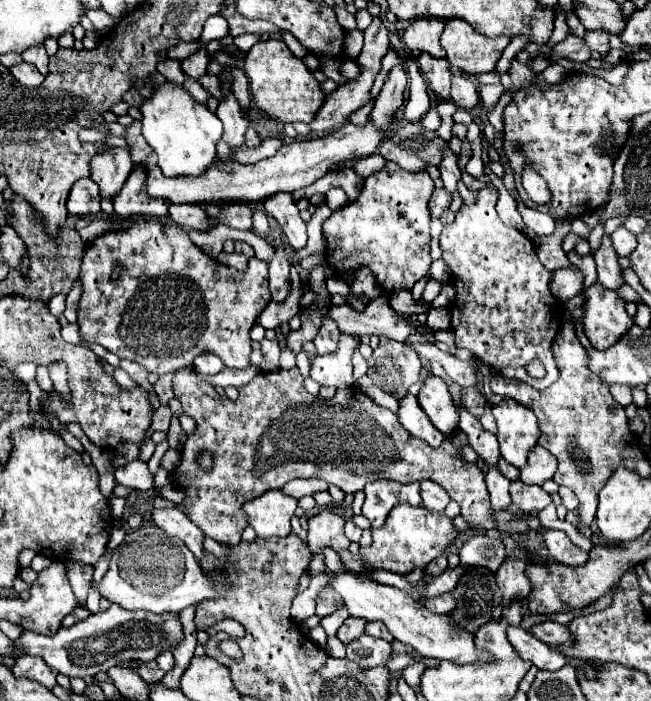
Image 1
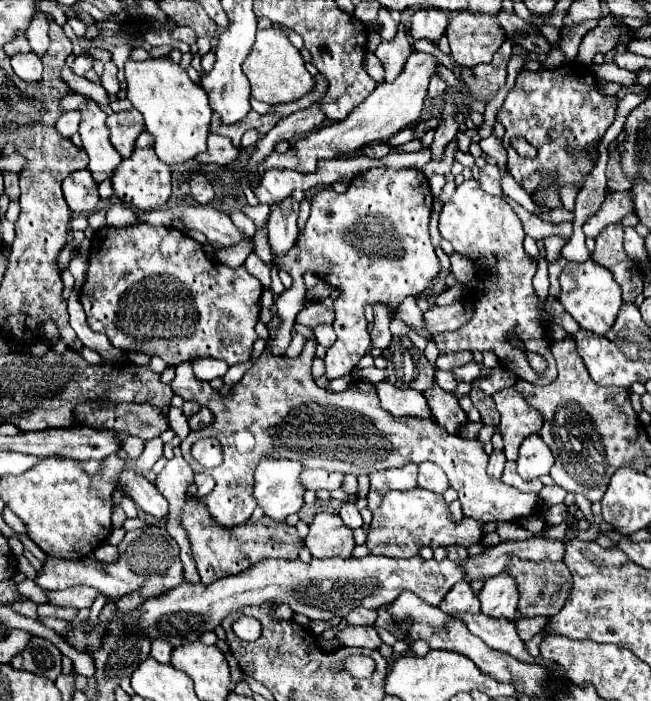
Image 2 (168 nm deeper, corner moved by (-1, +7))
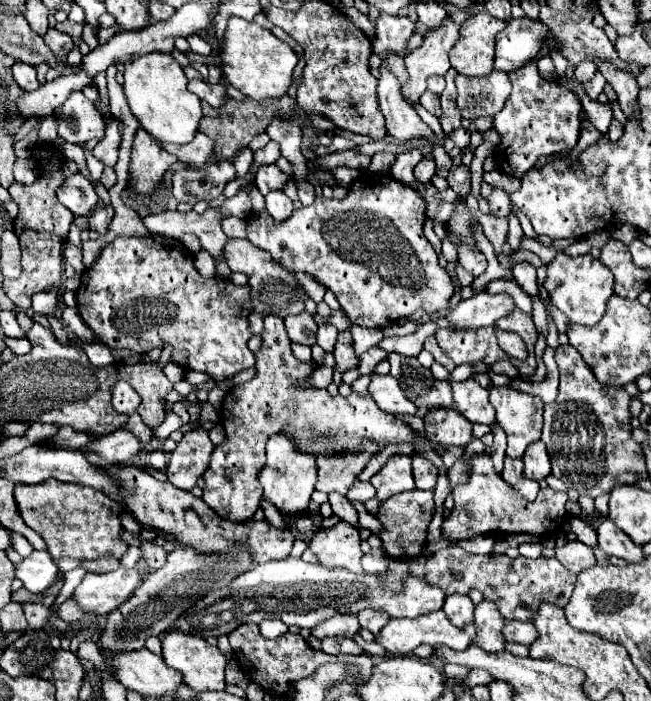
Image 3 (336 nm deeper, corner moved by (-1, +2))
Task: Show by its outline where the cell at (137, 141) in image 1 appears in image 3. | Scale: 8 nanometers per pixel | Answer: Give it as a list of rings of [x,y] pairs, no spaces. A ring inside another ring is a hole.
[[[114,120],[108,128],[106,128],[106,136],[104,140],[100,140],[96,144],[96,148],[92,150],[92,154],[104,162],[104,166],[114,166],[118,162],[118,144],[120,144],[120,130],[118,130],[118,122]]]

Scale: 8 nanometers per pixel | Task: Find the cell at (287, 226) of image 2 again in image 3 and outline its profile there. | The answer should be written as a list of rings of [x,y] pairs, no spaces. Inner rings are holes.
[[[276,190],[276,192],[266,194],[266,210],[276,220],[284,220],[284,218],[288,218],[292,214],[294,206],[292,206],[292,200],[282,190]]]

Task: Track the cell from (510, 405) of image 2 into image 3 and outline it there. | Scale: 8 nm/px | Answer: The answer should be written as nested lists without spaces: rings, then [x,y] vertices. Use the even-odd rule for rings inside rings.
[[[494,386],[490,390],[490,404],[496,408],[496,422],[508,436],[506,456],[522,458],[528,444],[540,440],[542,400],[512,386]]]

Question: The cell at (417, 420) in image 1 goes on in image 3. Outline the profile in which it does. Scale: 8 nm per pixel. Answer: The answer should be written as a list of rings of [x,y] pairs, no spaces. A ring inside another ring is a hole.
[[[370,374],[370,384],[368,384],[368,392],[370,396],[376,400],[378,408],[382,408],[384,412],[390,414],[416,414],[416,406],[404,396],[404,392],[400,390],[398,382],[394,376],[380,376],[380,374]]]

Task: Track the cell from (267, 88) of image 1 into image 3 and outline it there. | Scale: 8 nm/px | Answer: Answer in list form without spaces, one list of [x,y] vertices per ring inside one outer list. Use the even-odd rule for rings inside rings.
[[[232,16],[228,20],[224,38],[218,48],[220,68],[224,72],[224,78],[240,90],[244,96],[254,100],[268,100],[284,96],[292,82],[292,70],[296,66],[296,54],[294,50],[278,40],[270,30],[264,30],[256,22],[246,22],[242,18]]]

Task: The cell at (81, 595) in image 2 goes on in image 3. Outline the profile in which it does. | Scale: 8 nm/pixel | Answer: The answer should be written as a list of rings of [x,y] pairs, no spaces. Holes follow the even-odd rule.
[[[120,566],[108,574],[86,574],[74,592],[74,600],[84,612],[104,616],[124,604],[140,584],[142,572],[138,568]]]

